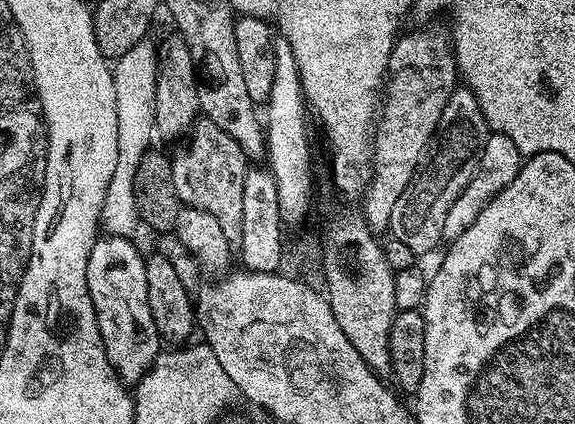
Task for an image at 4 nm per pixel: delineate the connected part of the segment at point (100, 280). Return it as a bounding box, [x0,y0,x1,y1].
[86,235,162,387]

